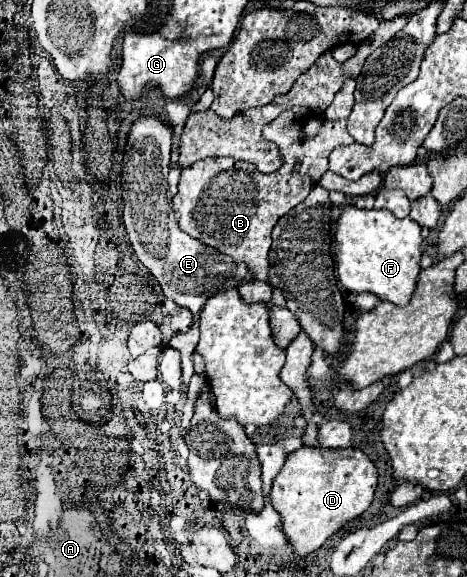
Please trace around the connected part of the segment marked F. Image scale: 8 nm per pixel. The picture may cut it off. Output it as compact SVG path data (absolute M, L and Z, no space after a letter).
M354 204L344 206L342 216L336 222L336 276L340 284L348 292L372 292L380 300L404 306L412 298L412 292L416 288L416 280L420 274L420 258L422 258L422 236L420 236L420 226L410 220L410 218L396 218L392 212L384 210L360 210Z

